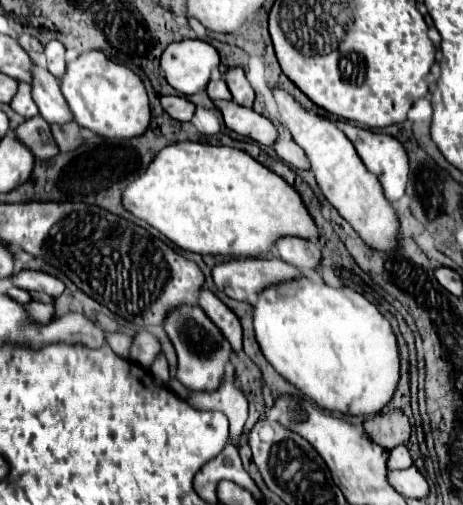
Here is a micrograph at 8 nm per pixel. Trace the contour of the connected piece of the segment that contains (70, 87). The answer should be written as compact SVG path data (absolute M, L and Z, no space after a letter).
M98 50L84 52L68 62L62 78L62 94L74 120L104 138L140 136L150 122L150 104L142 80L130 68L112 62Z

